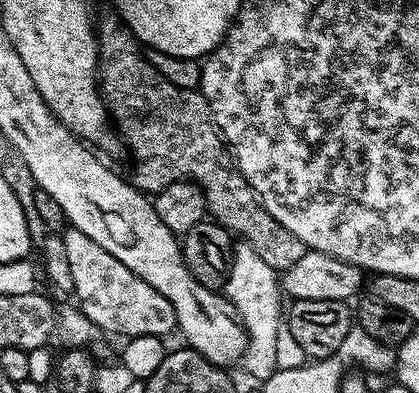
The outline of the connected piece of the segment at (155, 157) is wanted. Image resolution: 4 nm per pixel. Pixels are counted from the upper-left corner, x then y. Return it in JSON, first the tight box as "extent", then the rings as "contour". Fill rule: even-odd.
{"extent":[100,17,308,273],"contour":[[[120,17],[113,18],[106,19],[103,23],[101,20],[100,23],[100,63],[105,68],[100,75],[100,87],[116,120],[117,130],[120,135],[122,130],[123,137],[130,142],[130,147],[134,150],[134,186],[140,191],[157,193],[173,183],[186,180],[197,183],[204,193],[206,210],[213,222],[226,228],[231,236],[237,237],[241,242],[252,245],[252,249],[256,249],[256,253],[260,253],[260,257],[274,271],[281,273],[292,269],[292,265],[296,265],[296,261],[300,261],[300,257],[304,257],[308,250],[304,241],[288,233],[288,229],[284,229],[284,225],[280,225],[276,217],[272,217],[262,208],[257,193],[251,189],[242,172],[238,170],[233,154],[222,138],[222,132],[215,127],[214,115],[201,90],[180,89],[172,85],[168,77],[164,77],[150,64],[149,58],[144,54],[143,44],[138,42],[132,28]]]}

